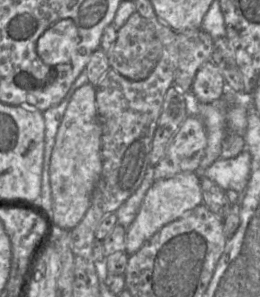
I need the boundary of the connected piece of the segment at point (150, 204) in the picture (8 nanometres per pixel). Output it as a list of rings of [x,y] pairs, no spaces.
[[[180,173],[169,179],[157,180],[152,184],[134,221],[126,229],[124,252],[128,256],[136,253],[162,227],[203,203],[200,179],[199,173]]]

